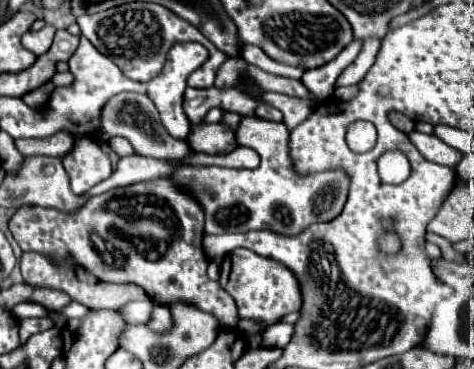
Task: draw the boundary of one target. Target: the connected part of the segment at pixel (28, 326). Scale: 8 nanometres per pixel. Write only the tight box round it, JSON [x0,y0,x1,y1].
[20,319,54,345]

